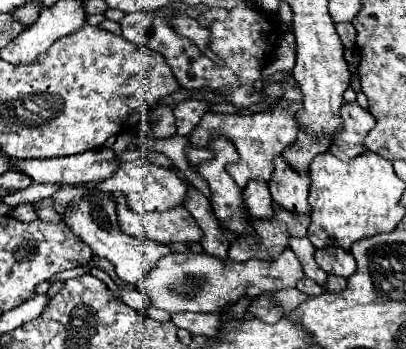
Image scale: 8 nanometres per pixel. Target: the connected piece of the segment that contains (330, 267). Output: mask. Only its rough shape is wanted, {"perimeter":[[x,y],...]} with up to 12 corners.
{"perimeter":[[342,247],[316,251],[316,263],[328,275],[350,277],[354,257]]}

